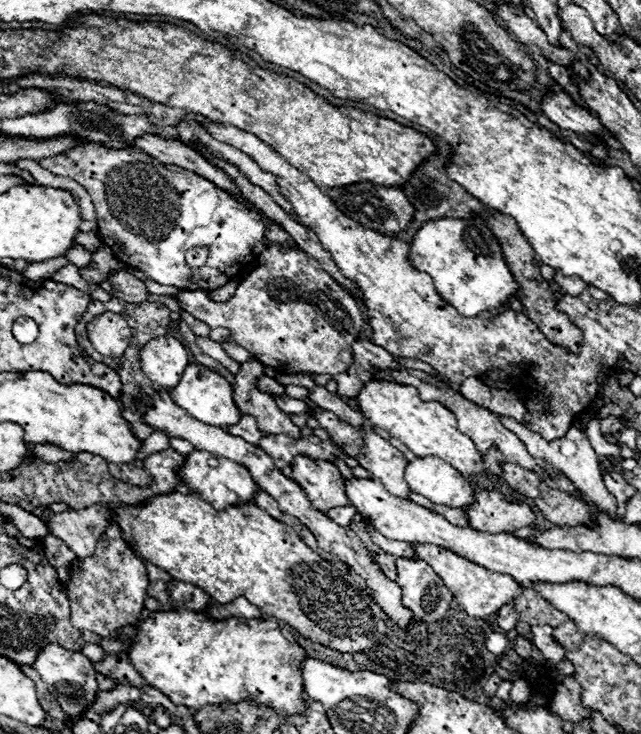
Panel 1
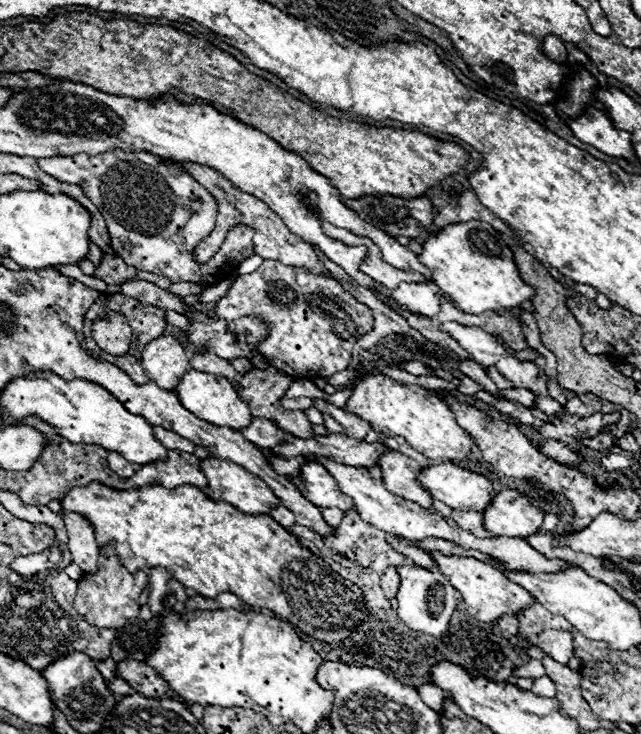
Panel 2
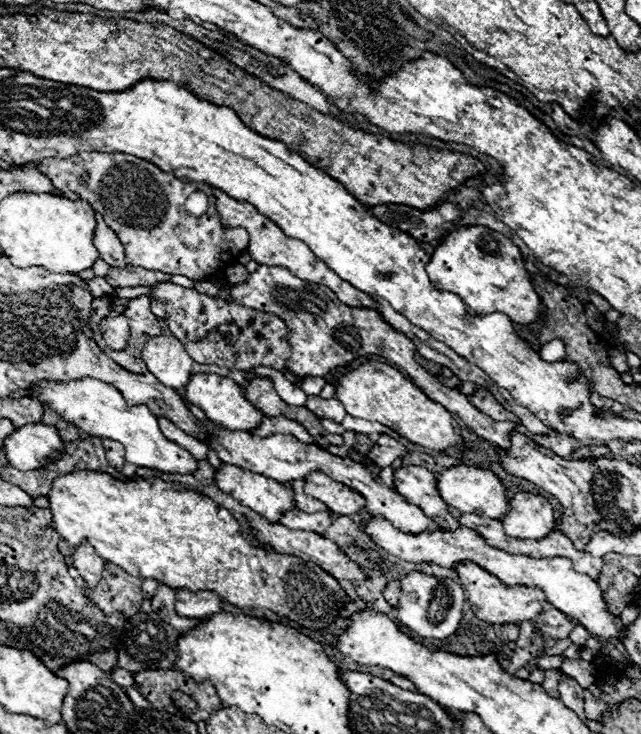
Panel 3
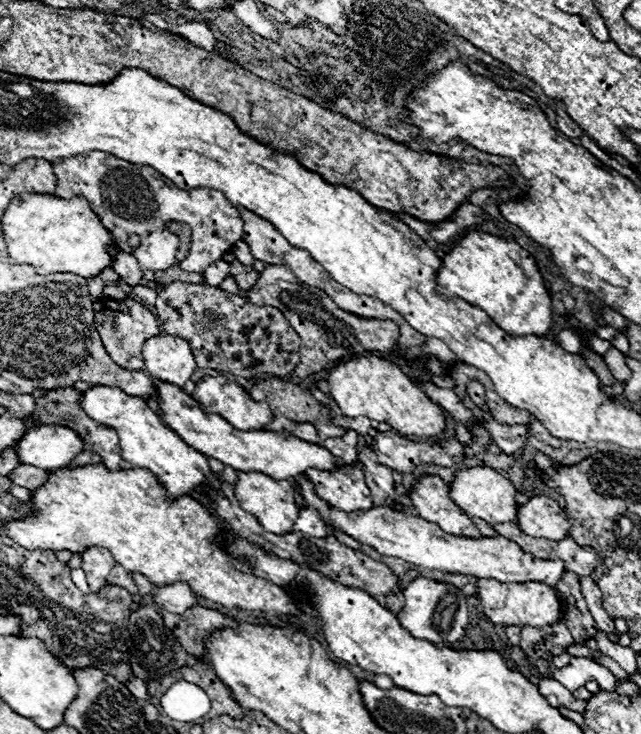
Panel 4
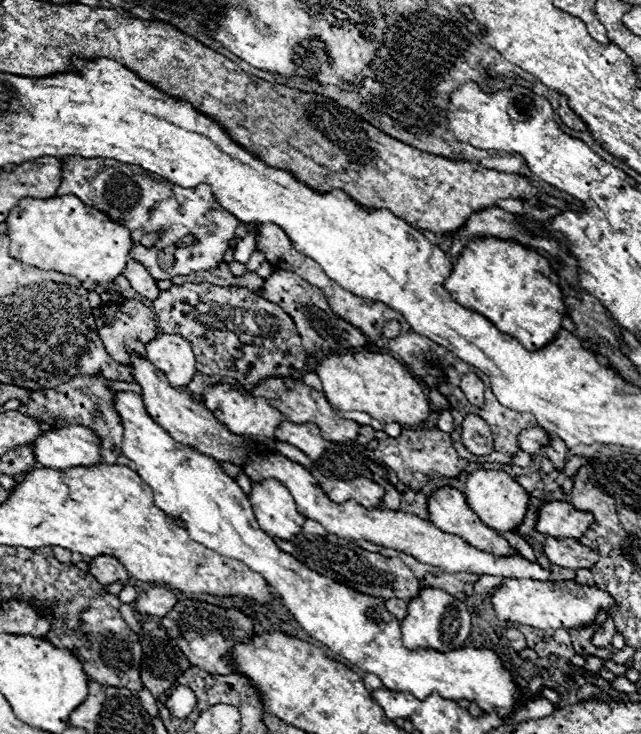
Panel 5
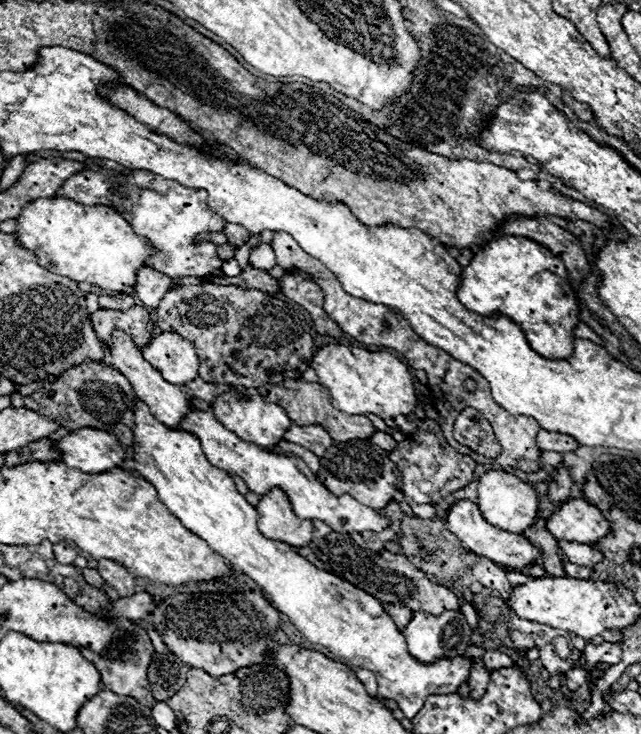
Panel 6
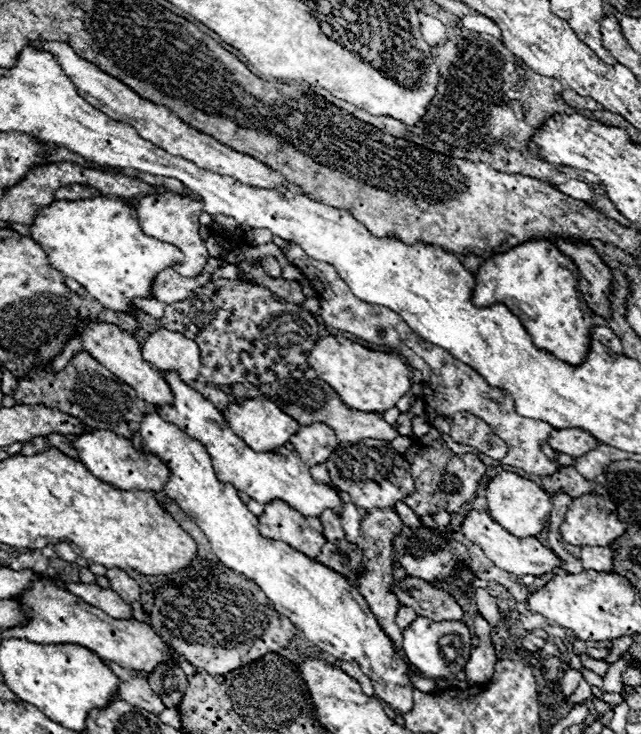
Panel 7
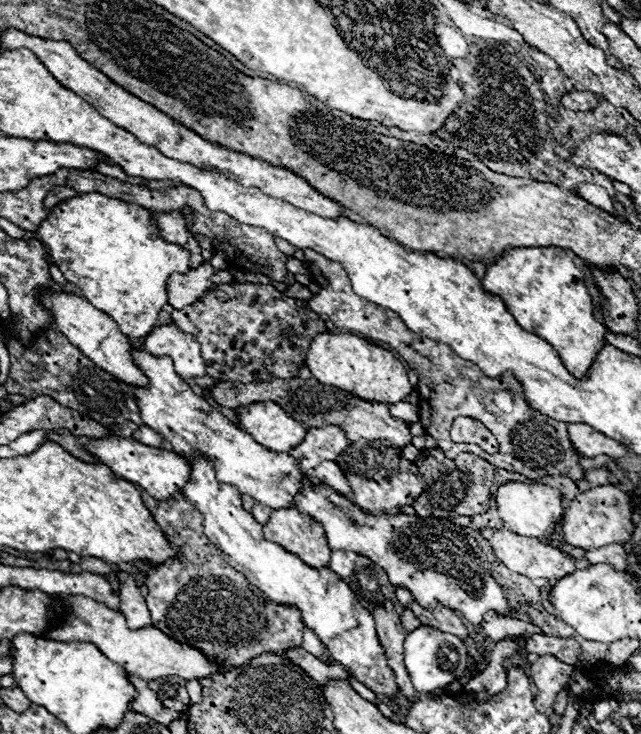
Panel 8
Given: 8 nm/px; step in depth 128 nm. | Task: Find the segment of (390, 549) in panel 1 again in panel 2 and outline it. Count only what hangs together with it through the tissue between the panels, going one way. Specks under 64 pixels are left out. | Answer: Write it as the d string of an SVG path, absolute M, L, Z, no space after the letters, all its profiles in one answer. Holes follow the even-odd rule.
M388 538L388 544L394 548L394 550L400 550L400 554L408 554L408 558L412 558L412 562L420 568L426 568L426 570L438 570L434 558L430 554L424 554L420 550L414 550L414 546L408 546L404 542L400 542L398 538Z

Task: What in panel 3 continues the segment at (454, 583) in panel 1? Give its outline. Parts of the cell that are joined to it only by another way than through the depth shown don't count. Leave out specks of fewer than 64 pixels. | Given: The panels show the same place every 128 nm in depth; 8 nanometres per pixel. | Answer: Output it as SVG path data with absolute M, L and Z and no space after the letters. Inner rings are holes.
M468 562L468 566L456 566L456 572L466 590L466 598L472 604L472 612L486 624L520 624L534 620L548 604L540 588L504 586L504 582L492 578L492 574L484 574L484 570L480 570L480 566L472 566L472 562Z

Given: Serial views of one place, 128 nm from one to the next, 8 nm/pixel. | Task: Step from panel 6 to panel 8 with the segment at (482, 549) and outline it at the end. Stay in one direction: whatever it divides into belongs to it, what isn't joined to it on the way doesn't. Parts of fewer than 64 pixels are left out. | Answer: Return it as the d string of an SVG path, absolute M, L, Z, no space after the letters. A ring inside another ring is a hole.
M486 528L482 532L482 536L490 542L490 546L494 548L498 560L502 560L510 570L518 572L518 574L524 574L528 578L548 578L548 580L560 580L572 572L576 572L576 564L574 564L574 558L564 554L562 550L550 546L550 544L542 544L540 540L536 538L524 538L524 536L516 536L514 532L510 530L492 530L492 528Z

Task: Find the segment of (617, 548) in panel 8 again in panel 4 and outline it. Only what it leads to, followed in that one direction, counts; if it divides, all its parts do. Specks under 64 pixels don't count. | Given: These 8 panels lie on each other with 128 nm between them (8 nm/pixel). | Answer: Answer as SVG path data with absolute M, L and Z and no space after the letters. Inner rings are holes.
M518 524L508 526L494 526L500 536L516 542L524 552L534 554L536 558L544 560L562 560L566 570L578 574L578 576L590 576L592 570L600 564L600 556L590 546L578 546L570 536L556 542L546 538L532 538L528 534L522 534Z

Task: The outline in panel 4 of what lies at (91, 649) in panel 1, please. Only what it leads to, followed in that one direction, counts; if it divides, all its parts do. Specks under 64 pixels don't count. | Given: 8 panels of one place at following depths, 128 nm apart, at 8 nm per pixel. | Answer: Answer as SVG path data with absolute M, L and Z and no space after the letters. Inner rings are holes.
M132 678L132 680L128 680L128 690L136 696L136 698L140 698L140 700L150 700L150 696L148 696L148 688L146 688L146 682L140 682L138 678Z

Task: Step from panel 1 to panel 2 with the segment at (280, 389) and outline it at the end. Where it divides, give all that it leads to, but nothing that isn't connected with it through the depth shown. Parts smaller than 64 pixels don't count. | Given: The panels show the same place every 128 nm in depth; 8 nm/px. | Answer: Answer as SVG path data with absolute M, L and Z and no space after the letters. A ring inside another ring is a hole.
M286 396L280 400L284 408L288 410L308 410L314 406L314 400L312 398L294 398L294 400L288 400Z

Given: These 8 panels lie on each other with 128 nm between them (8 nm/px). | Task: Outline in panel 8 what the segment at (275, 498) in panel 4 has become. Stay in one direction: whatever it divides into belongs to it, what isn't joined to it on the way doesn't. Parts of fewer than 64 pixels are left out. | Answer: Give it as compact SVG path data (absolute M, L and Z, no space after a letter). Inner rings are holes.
M272 510L264 526L264 538L280 544L284 550L296 554L298 558L302 558L302 562L316 570L330 564L332 550L328 548L324 528L298 510Z

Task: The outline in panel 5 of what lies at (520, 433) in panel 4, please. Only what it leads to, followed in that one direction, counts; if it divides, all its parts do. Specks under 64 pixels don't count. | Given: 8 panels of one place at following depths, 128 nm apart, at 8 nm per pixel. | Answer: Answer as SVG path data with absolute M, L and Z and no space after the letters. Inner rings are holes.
M542 428L524 430L524 434L520 434L520 448L530 454L540 454L548 442L550 442L550 434L544 432Z

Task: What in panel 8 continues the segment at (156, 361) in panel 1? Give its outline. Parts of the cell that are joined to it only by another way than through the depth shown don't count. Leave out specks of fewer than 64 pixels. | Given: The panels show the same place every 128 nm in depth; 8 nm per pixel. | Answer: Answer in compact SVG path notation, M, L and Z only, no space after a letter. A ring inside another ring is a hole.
M164 324L152 328L152 332L144 338L144 350L154 356L170 356L176 374L182 378L196 378L206 374L206 364L196 336L182 332L178 326Z

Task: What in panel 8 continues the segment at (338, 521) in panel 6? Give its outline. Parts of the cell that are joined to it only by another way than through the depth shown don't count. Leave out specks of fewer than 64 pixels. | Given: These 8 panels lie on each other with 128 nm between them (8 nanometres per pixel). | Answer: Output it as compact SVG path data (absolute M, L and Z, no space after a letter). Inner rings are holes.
M132 348L132 360L148 378L146 388L132 386L140 418L146 426L156 430L166 442L172 444L176 454L186 458L208 456L218 482L234 484L242 494L250 494L256 502L270 508L284 508L292 502L294 494L302 488L300 468L288 454L276 454L256 444L250 434L240 430L220 412L216 412L202 396L198 396L176 372L168 356L152 356L146 350Z

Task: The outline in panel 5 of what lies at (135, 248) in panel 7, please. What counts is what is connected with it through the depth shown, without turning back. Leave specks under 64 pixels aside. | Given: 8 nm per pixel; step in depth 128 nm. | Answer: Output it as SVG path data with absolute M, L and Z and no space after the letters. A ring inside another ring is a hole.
M54 196L54 198L22 198L8 216L8 238L10 238L10 254L30 266L40 270L54 270L66 276L74 276L80 282L96 282L110 284L114 278L122 276L132 250L130 232L124 230L118 222L112 222L104 212L92 210L84 206L76 196Z

